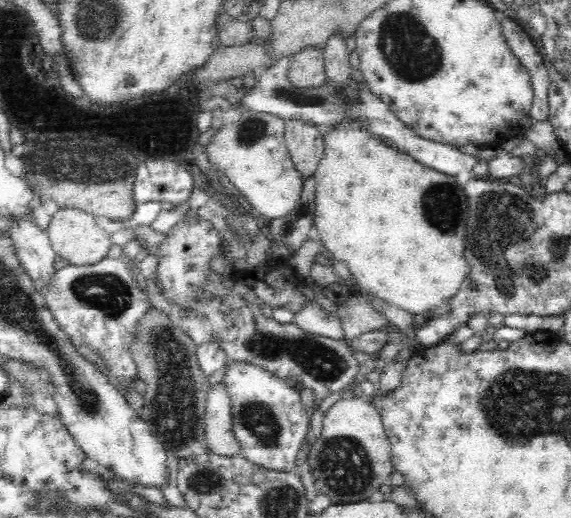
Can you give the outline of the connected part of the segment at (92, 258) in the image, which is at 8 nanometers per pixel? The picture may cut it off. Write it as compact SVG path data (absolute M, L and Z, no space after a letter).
M62 207L50 221L48 238L52 248L59 258L67 259L68 263L75 266L89 266L99 263L107 258L111 249L111 237L97 225L97 219L93 215L87 215L79 209L64 209Z

